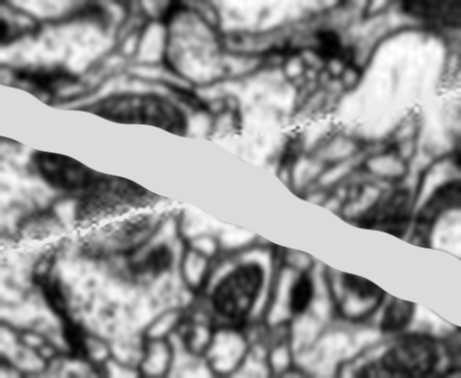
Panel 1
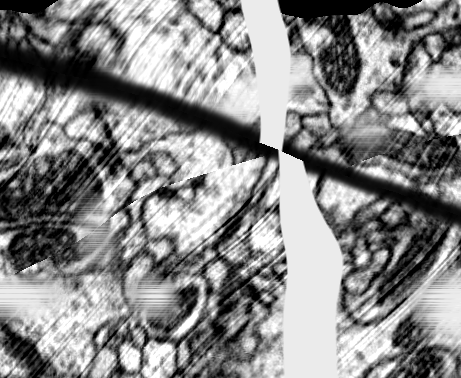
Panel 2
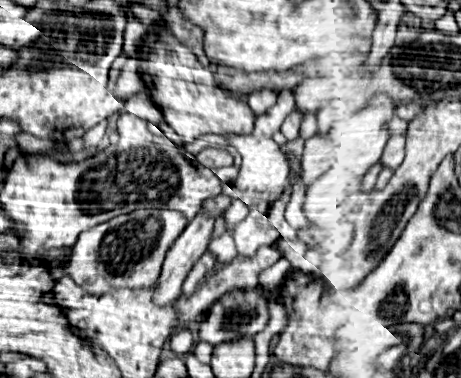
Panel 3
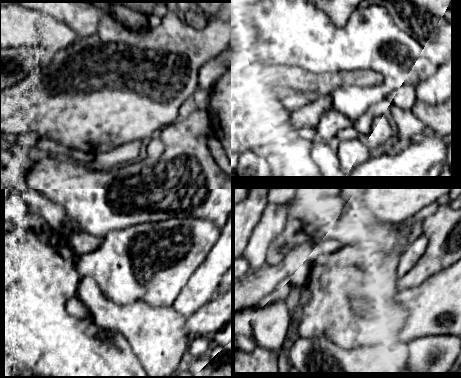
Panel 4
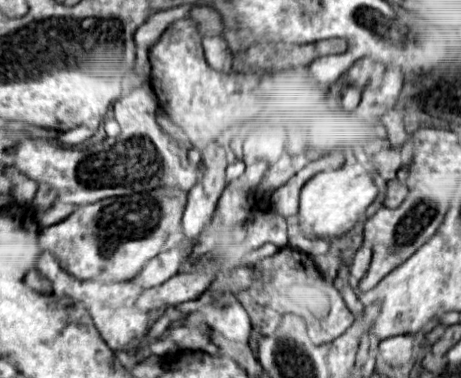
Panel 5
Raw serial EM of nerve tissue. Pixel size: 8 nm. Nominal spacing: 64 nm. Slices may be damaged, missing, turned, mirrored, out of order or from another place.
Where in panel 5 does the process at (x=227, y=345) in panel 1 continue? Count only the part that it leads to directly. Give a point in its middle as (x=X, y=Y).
(x=228, y=317)

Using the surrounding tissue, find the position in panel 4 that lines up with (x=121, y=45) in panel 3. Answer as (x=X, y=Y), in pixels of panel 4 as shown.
(x=192, y=87)

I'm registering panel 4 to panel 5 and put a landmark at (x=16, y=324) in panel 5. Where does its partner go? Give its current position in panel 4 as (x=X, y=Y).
(x=59, y=347)

